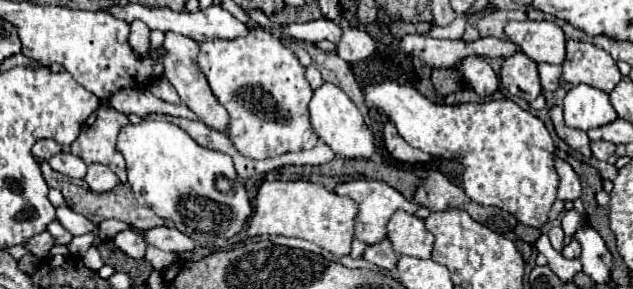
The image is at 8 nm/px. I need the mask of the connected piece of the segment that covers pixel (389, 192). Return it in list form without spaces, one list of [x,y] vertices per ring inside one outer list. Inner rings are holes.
[[[352,179],[352,181],[344,181],[338,183],[334,189],[336,195],[346,195],[352,201],[356,201],[358,205],[358,215],[356,215],[356,229],[354,235],[364,241],[364,243],[378,243],[386,237],[386,223],[392,217],[394,211],[404,209],[408,213],[416,213],[420,205],[416,205],[414,201],[404,199],[396,189],[392,189],[388,183],[384,181],[374,181],[374,179]]]

